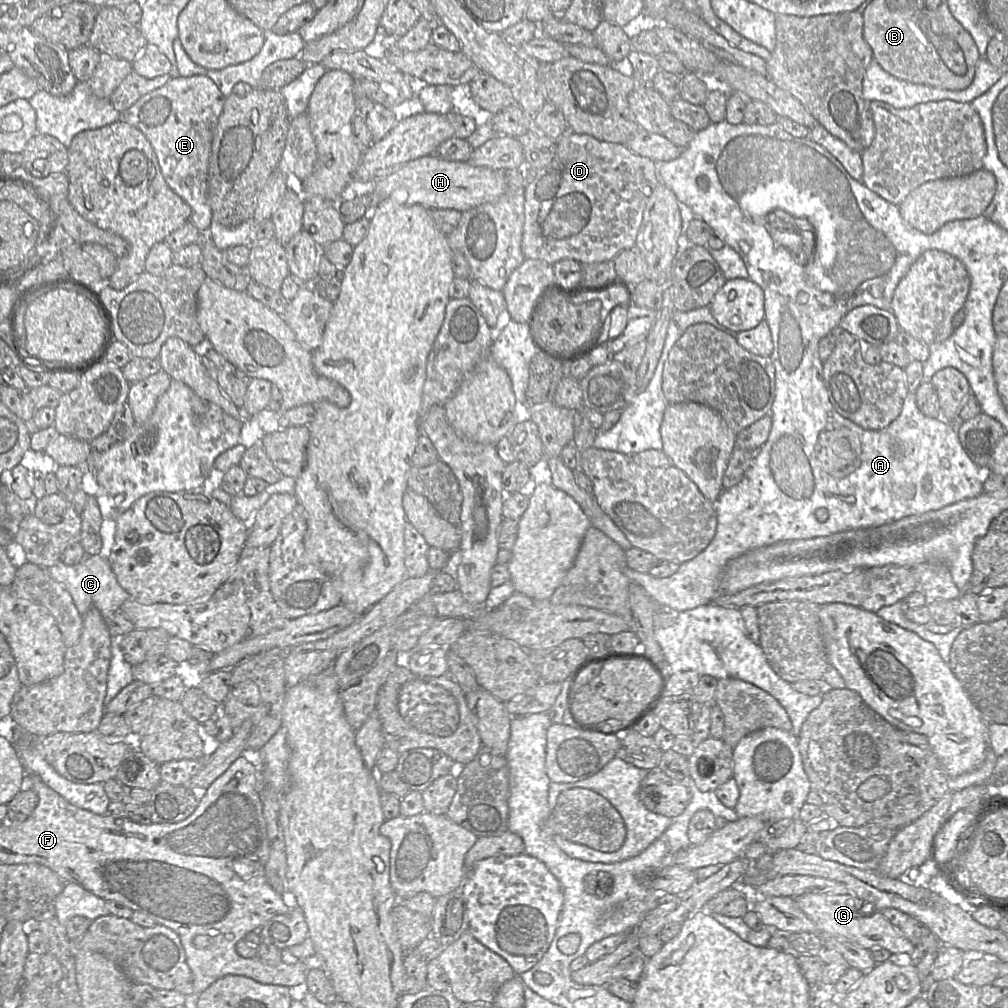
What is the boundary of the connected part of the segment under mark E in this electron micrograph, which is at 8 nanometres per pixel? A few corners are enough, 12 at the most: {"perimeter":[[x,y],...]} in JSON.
{"perimeter":[[174,76],[119,120],[148,139],[166,183],[213,222],[206,180],[224,101],[207,76]]}

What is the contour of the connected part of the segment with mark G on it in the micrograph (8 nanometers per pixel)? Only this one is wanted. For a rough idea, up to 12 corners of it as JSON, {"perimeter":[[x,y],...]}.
{"perimeter":[[807,893],[799,908],[824,934],[868,950],[916,948],[854,894]]}

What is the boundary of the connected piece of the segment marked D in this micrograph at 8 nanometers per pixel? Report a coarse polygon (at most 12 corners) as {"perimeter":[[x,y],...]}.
{"perimeter":[[567,132],[527,169],[521,250],[551,265],[636,243],[659,184],[625,144]]}

